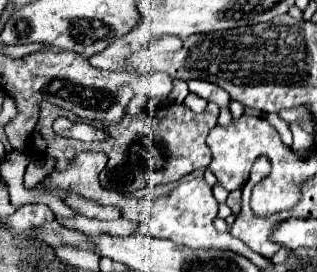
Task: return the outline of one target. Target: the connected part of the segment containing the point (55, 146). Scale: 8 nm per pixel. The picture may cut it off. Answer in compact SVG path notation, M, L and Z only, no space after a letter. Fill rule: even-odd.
M50 102L40 104L40 116L36 122L36 130L48 140L46 154L56 160L54 168L64 170L68 166L70 156L86 150L86 152L104 152L108 156L106 168L100 172L100 186L106 190L114 190L120 194L132 194L136 190L156 186L156 184L168 184L176 182L182 176L190 174L196 168L206 168L212 160L212 152L206 146L206 136L208 132L218 124L218 106L208 102L206 110L196 114L184 104L166 104L164 108L160 104L148 102L144 110L136 116L126 114L120 122L104 124L102 128L108 128L110 138L104 142L80 142L80 140L70 140L70 138L60 138L52 132L52 122L56 118L70 118L74 120L70 112L52 106Z

